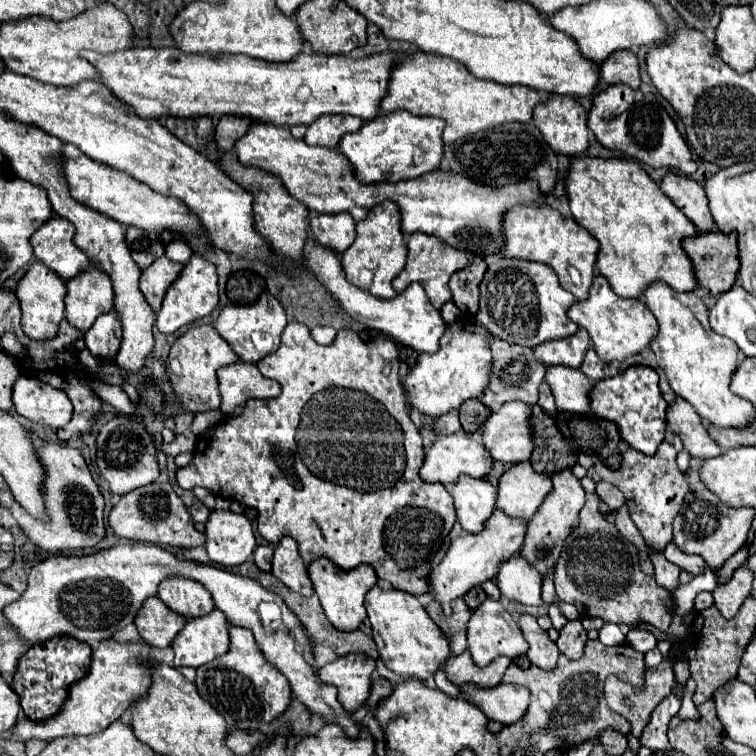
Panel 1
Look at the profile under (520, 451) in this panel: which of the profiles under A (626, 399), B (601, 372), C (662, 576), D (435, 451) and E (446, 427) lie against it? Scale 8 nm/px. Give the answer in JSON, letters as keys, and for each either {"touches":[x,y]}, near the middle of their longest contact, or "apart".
{"A":"apart","B":"apart","C":"apart","D":{"touches":[487,450]},"E":"apart"}

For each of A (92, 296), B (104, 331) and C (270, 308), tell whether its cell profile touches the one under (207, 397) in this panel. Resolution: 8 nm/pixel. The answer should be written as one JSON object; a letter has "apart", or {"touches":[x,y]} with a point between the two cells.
{"A":"apart","B":"apart","C":{"touches":[227,342]}}

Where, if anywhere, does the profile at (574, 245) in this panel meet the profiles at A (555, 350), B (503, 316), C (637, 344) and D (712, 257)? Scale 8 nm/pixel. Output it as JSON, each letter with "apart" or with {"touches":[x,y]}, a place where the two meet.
{"A":"apart","B":{"touches":[547,265]},"C":{"touches":[588,289]},"D":"apart"}

